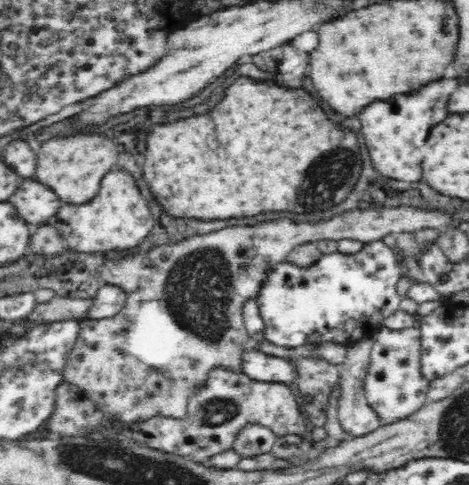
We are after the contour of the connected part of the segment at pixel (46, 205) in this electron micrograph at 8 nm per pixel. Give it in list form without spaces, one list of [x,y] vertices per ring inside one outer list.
[[[26,180],[22,188],[14,194],[14,198],[10,198],[10,204],[16,208],[16,215],[26,224],[41,226],[48,224],[50,216],[54,216],[60,206],[60,200],[50,188]]]

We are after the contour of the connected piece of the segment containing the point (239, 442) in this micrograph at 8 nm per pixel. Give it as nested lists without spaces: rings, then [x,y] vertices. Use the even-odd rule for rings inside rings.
[[[248,424],[236,437],[233,448],[242,457],[267,453],[277,436],[268,427]]]

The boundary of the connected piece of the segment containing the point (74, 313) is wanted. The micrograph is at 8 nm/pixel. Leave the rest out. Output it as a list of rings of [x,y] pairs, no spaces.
[[[66,296],[40,303],[37,310],[28,318],[44,319],[49,321],[82,320],[90,317],[90,308],[94,306],[94,299],[71,299]]]

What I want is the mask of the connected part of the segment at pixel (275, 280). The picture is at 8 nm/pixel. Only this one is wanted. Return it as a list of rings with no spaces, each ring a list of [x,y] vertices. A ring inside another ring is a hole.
[[[383,239],[365,243],[364,250],[360,250],[358,254],[346,255],[338,251],[325,255],[322,254],[311,267],[299,267],[287,260],[283,263],[278,263],[269,270],[268,280],[266,280],[262,288],[260,297],[256,299],[260,316],[263,318],[264,324],[266,325],[266,340],[284,346],[299,345],[306,341],[317,340],[348,341],[347,344],[350,345],[352,342],[372,337],[374,331],[383,324],[384,318],[398,310],[401,296],[396,291],[396,288],[398,288],[398,282],[400,282],[400,278],[402,278],[404,274],[405,267],[402,266],[400,260],[398,260],[398,255],[396,255],[396,252],[394,252]]]

